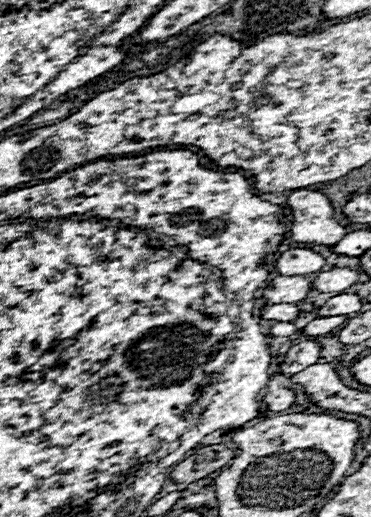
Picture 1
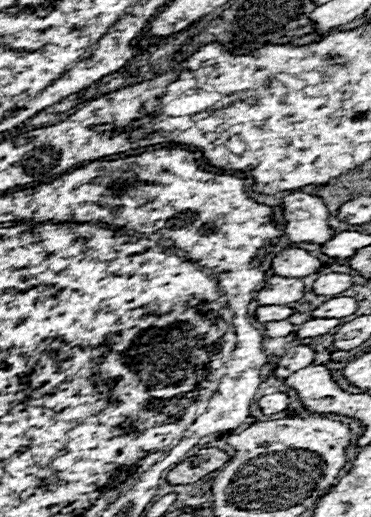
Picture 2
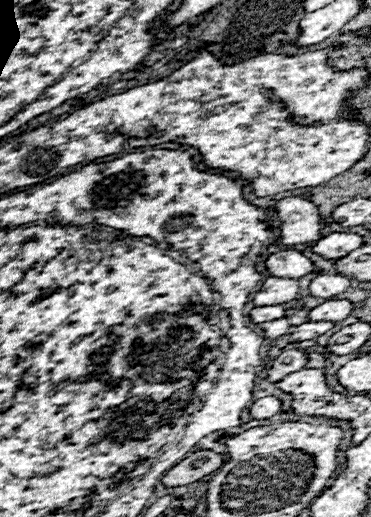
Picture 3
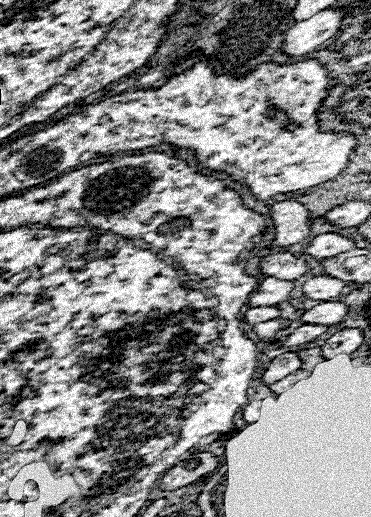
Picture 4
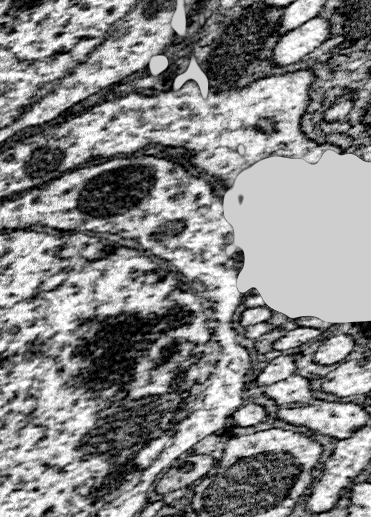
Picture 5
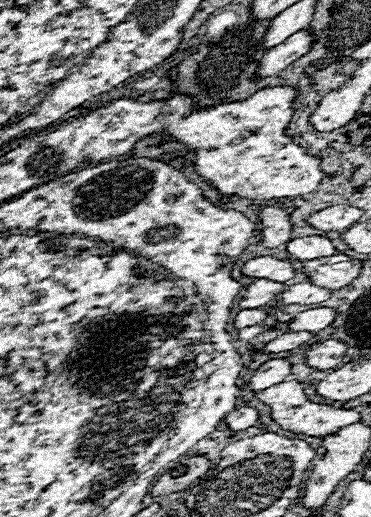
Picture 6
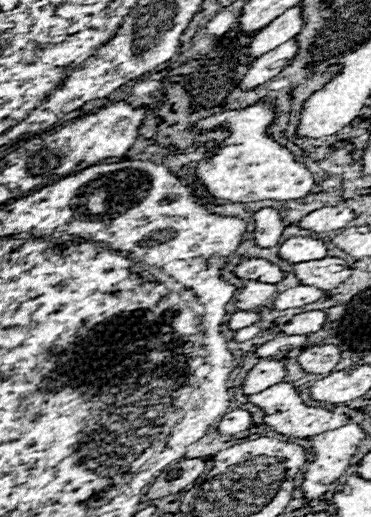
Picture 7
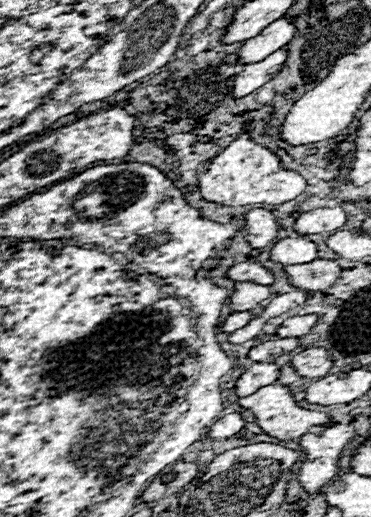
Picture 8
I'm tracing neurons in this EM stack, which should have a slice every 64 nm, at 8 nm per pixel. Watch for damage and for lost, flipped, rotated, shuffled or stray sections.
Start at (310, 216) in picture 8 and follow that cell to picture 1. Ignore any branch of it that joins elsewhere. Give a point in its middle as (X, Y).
(363, 209)

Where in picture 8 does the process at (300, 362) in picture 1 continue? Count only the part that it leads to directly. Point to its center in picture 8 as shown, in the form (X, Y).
(262, 375)

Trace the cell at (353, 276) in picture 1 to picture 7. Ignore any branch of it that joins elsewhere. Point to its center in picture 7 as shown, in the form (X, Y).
(300, 296)

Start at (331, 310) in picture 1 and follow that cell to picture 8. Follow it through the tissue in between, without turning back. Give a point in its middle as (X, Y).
(300, 326)

